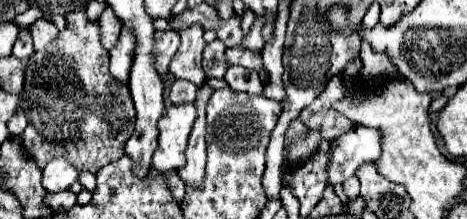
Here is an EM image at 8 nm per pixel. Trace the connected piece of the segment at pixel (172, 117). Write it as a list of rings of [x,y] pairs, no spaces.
[[[194,104],[170,106],[164,112],[164,118],[160,118],[158,122],[158,130],[160,130],[158,148],[152,158],[152,166],[158,172],[178,170],[184,166],[188,136],[192,132],[194,120],[196,120]]]

